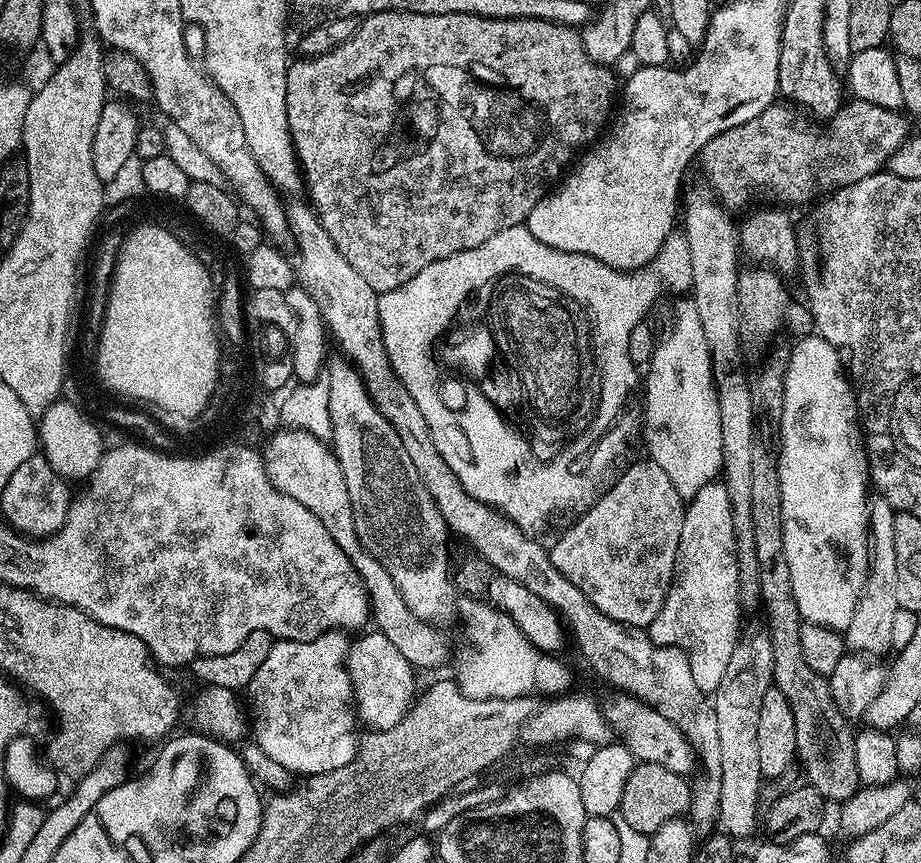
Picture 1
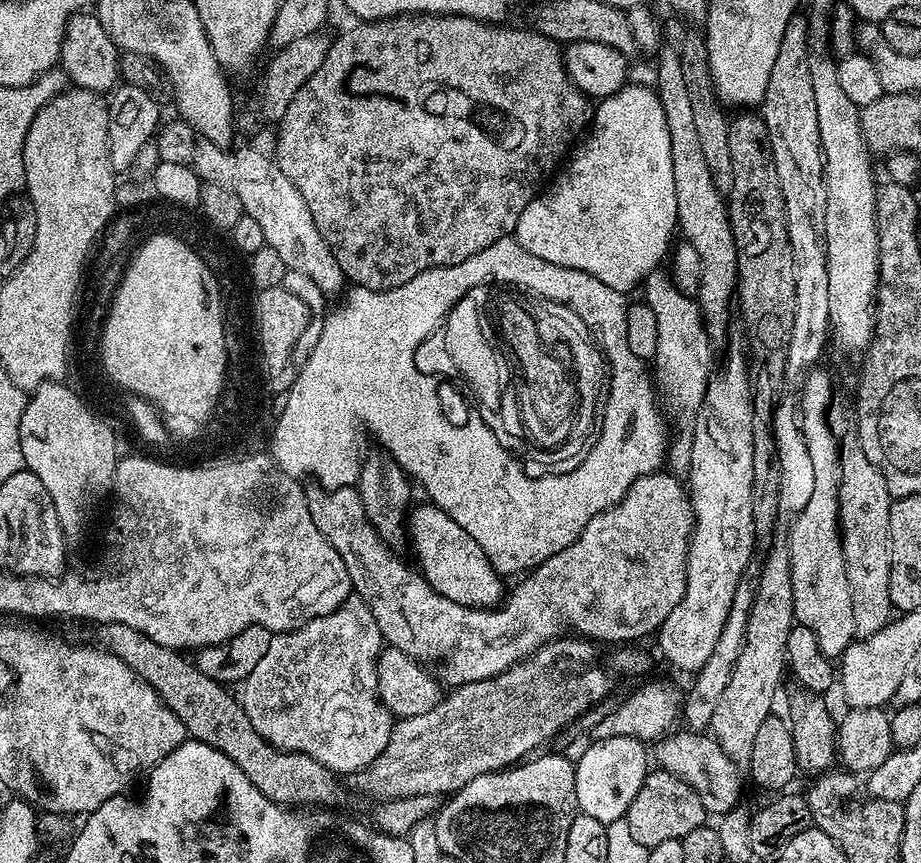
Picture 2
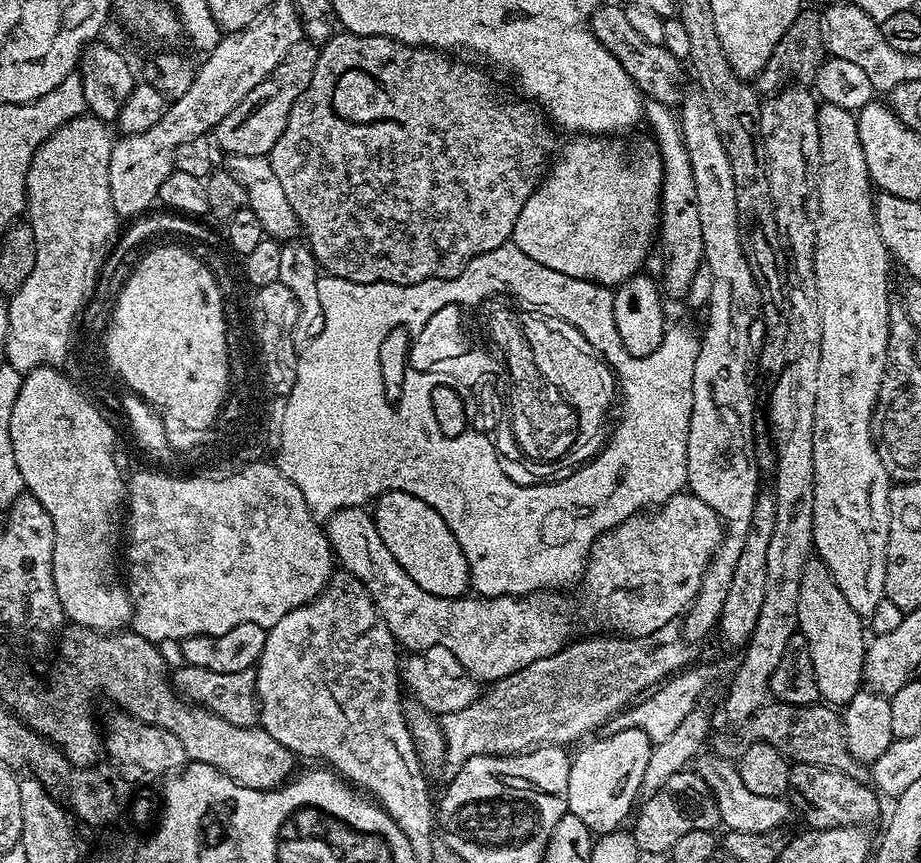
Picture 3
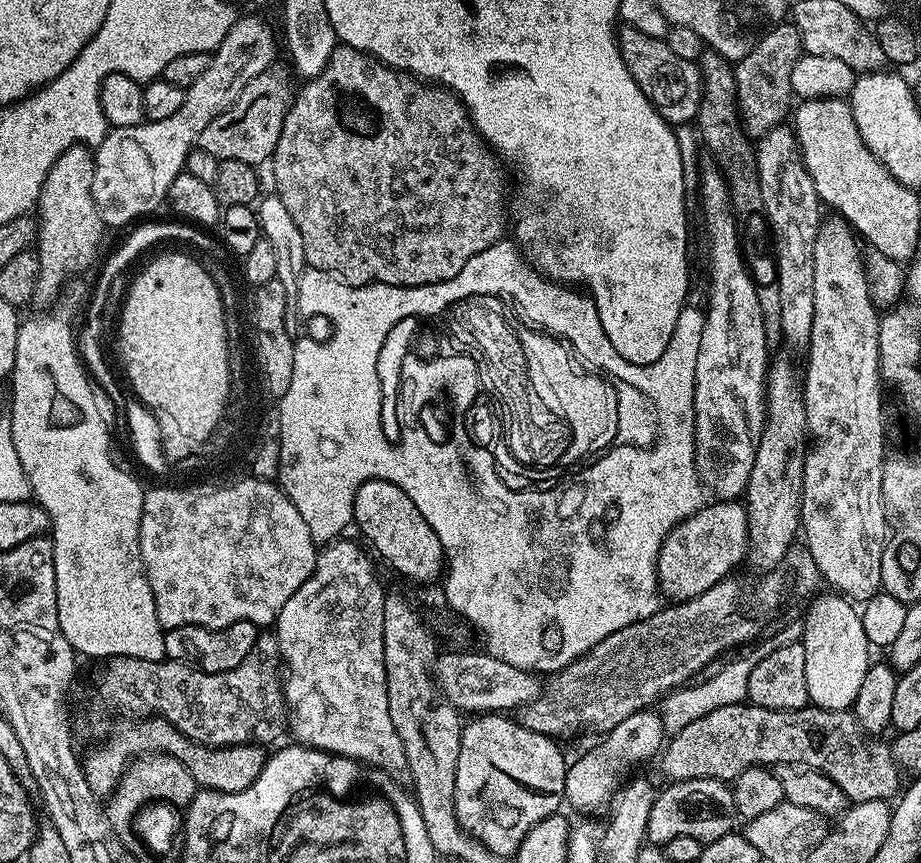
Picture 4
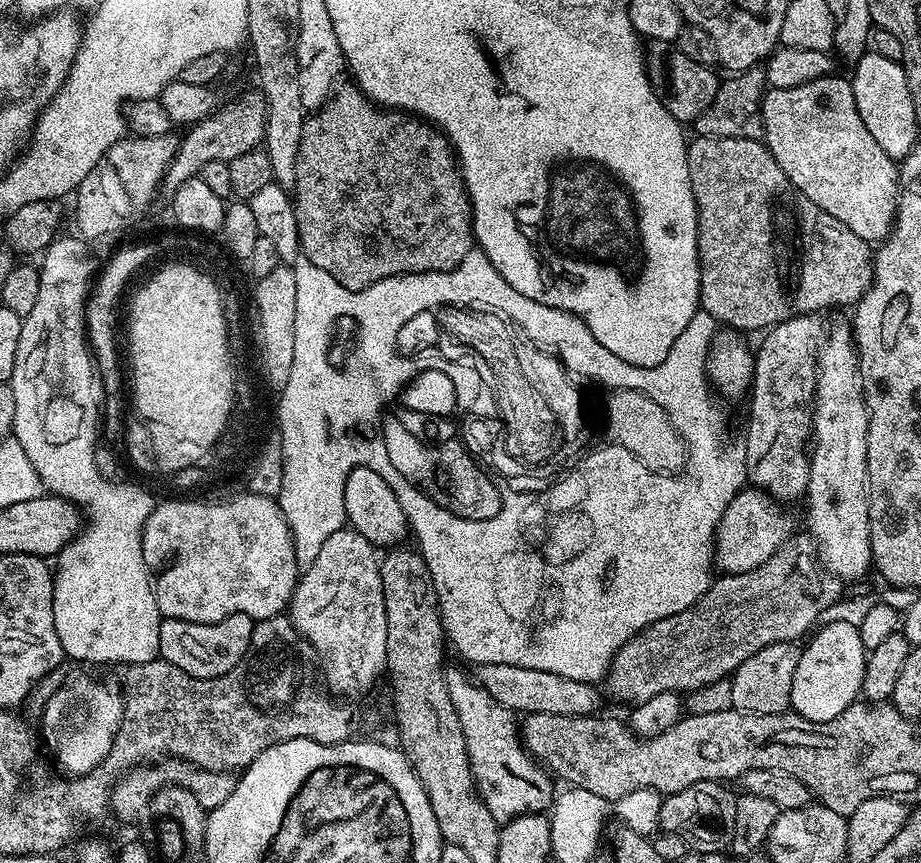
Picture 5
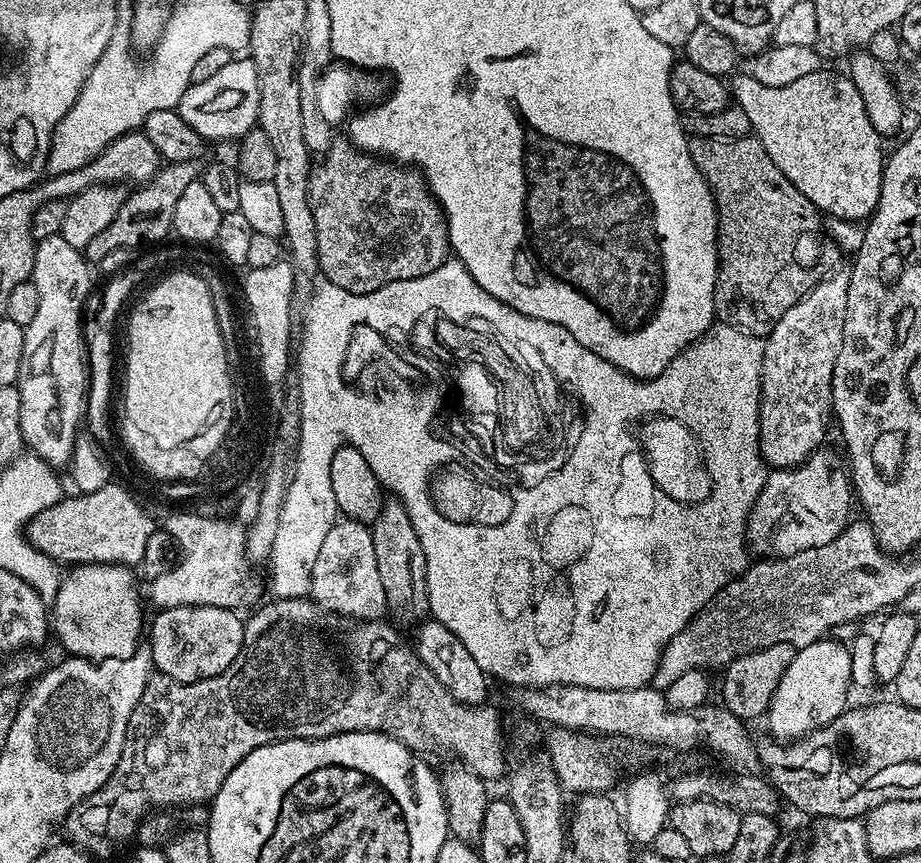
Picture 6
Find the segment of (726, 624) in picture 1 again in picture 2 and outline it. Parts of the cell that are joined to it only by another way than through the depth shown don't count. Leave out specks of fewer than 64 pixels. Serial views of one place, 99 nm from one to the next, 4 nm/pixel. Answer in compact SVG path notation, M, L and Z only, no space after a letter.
M732 352L724 369L718 371L708 382L705 398L694 412L696 421L692 424L690 437L690 464L686 473L688 496L692 500L692 541L686 558L686 590L682 602L670 610L666 622L658 629L660 652L676 668L695 674L699 672L710 654L718 637L722 635L722 626L726 626L726 614L730 614L730 602L734 602L734 590L738 582L745 579L748 563L752 560L752 551L758 548L754 534L754 510L751 501L754 486L754 426L752 425L752 387L748 381L748 361L745 353Z

